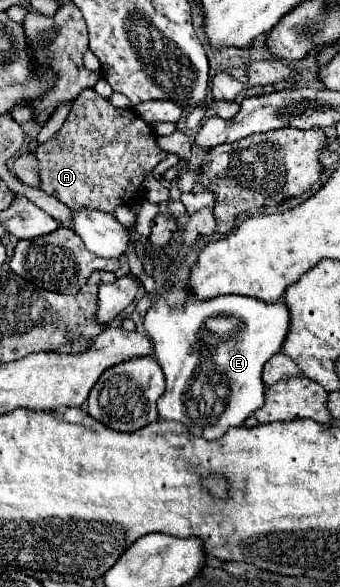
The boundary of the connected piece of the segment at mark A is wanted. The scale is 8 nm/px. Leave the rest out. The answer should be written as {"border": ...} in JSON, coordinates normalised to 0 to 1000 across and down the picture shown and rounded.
{"border":[[[274,150],[221,167],[191,211],[174,218],[168,235],[144,235],[109,249],[115,273],[115,320],[203,354],[291,354],[332,361],[344,351],[397,348],[421,337],[421,296],[450,290],[491,269],[450,232],[450,218],[426,211],[397,187],[338,184],[321,170],[297,167]]]}

